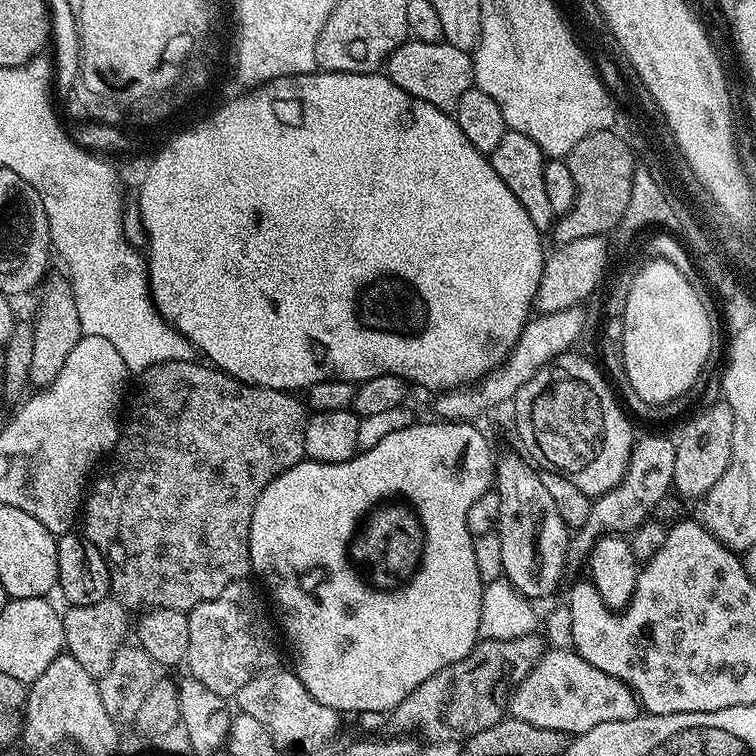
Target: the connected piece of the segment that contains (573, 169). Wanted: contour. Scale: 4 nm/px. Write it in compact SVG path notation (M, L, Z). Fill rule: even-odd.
M594 132L582 138L578 146L574 146L574 150L568 153L566 162L570 166L570 174L574 174L576 197L572 209L555 221L557 241L565 244L578 238L608 234L612 227L615 229L619 225L634 185L634 171L629 167L628 153L623 144L612 139L608 133Z

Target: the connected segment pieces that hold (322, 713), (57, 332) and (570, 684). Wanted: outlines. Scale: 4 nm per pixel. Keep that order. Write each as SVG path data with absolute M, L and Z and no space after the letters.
M269 670L259 672L234 698L234 704L240 712L250 714L250 718L258 718L262 726L272 735L277 745L297 744L300 748L320 748L328 744L336 736L340 728L341 713L330 706L322 706L306 686L297 678L295 671L280 672Z
M49 275L38 289L39 296L40 309L37 310L34 321L34 354L30 358L28 382L29 385L42 389L52 385L58 376L58 370L62 370L66 364L66 358L70 358L70 350L78 346L82 333L78 322L78 306L72 297L72 286L67 275Z
M549 647L510 693L506 704L511 719L546 730L579 734L602 722L626 722L641 715L640 701L618 678L590 666L571 647Z

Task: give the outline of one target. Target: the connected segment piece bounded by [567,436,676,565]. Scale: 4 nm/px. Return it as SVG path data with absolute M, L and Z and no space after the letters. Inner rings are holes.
M644 436L635 441L624 477L606 494L592 500L590 518L571 533L567 563L583 565L602 534L628 534L653 515L667 492L673 491L675 443L664 436Z

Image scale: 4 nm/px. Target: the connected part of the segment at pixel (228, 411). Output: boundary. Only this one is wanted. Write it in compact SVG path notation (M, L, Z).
M171 360L149 368L139 377L140 389L132 400L132 409L128 412L128 421L123 421L120 429L120 439L110 453L107 461L108 469L95 477L90 491L82 504L82 520L84 516L83 535L87 536L108 563L108 573L112 583L110 592L125 608L165 608L188 612L198 602L210 602L210 598L218 598L226 586L235 580L244 580L249 575L252 559L250 558L250 522L254 518L254 506L262 494L262 490L271 480L278 478L286 470L305 459L304 455L304 425L306 423L306 408L300 404L291 392L279 392L273 388L263 388L253 384L243 384L227 376L219 368L207 363L196 364L192 360Z

